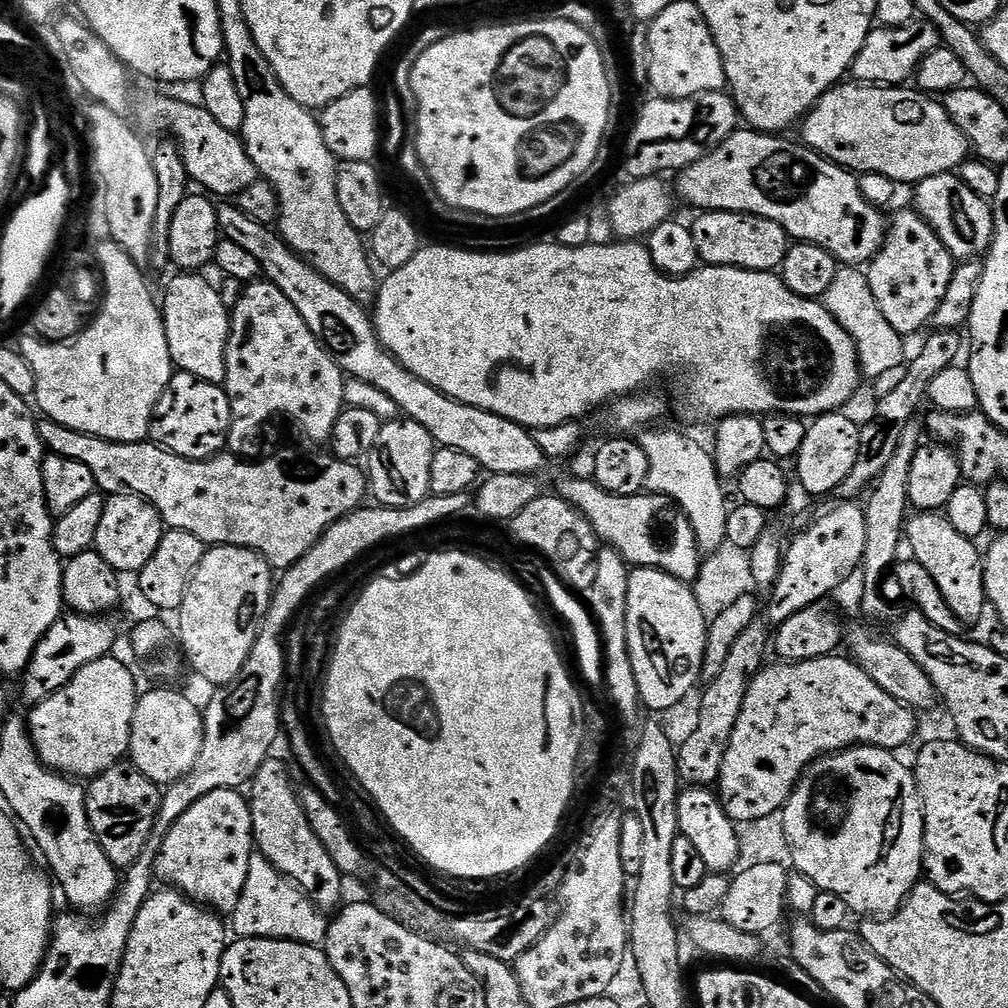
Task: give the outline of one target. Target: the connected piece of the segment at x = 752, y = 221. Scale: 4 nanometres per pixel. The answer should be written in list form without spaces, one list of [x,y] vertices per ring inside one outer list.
[[[701,211],[690,227],[701,261],[708,266],[745,268],[755,272],[776,272],[783,265],[790,247],[787,230],[770,218],[751,216],[745,212]]]

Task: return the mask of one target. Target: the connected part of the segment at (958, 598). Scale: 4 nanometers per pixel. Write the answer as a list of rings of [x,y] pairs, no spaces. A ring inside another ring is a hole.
[[[917,511],[906,524],[906,544],[912,547],[914,560],[925,568],[934,578],[938,589],[954,614],[964,626],[976,624],[984,616],[988,604],[988,595],[984,589],[984,565],[982,552],[976,549],[976,540],[966,538],[950,526],[947,515],[939,511]]]

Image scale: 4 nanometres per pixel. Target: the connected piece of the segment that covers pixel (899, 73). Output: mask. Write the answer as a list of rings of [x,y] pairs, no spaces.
[[[917,18],[901,28],[873,27],[858,58],[852,64],[850,76],[861,84],[904,86],[917,75],[919,66],[936,48],[941,47],[940,31],[929,20]]]

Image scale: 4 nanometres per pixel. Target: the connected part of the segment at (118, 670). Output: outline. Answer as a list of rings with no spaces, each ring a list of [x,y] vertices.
[[[109,654],[103,656],[98,662],[90,662],[90,666],[82,666],[82,670],[78,670],[78,674],[74,674],[74,678],[66,686],[62,686],[62,690],[58,690],[52,696],[47,696],[42,703],[35,705],[31,709],[32,712],[26,716],[28,732],[32,735],[32,744],[36,747],[36,754],[47,768],[54,772],[61,773],[69,778],[91,778],[93,776],[101,776],[106,770],[110,770],[110,766],[121,763],[128,756],[128,743],[130,742],[130,734],[132,733],[132,723],[134,722],[134,710],[138,699],[138,691],[136,692],[136,680],[132,677],[132,672],[120,660],[115,660],[115,655]]]

